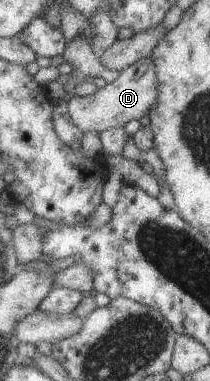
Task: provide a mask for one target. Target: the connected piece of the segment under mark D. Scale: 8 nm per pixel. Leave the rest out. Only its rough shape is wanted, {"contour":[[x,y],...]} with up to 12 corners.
{"contour":[[150,57],[93,94],[71,95],[66,119],[83,132],[123,127],[156,104]]}

